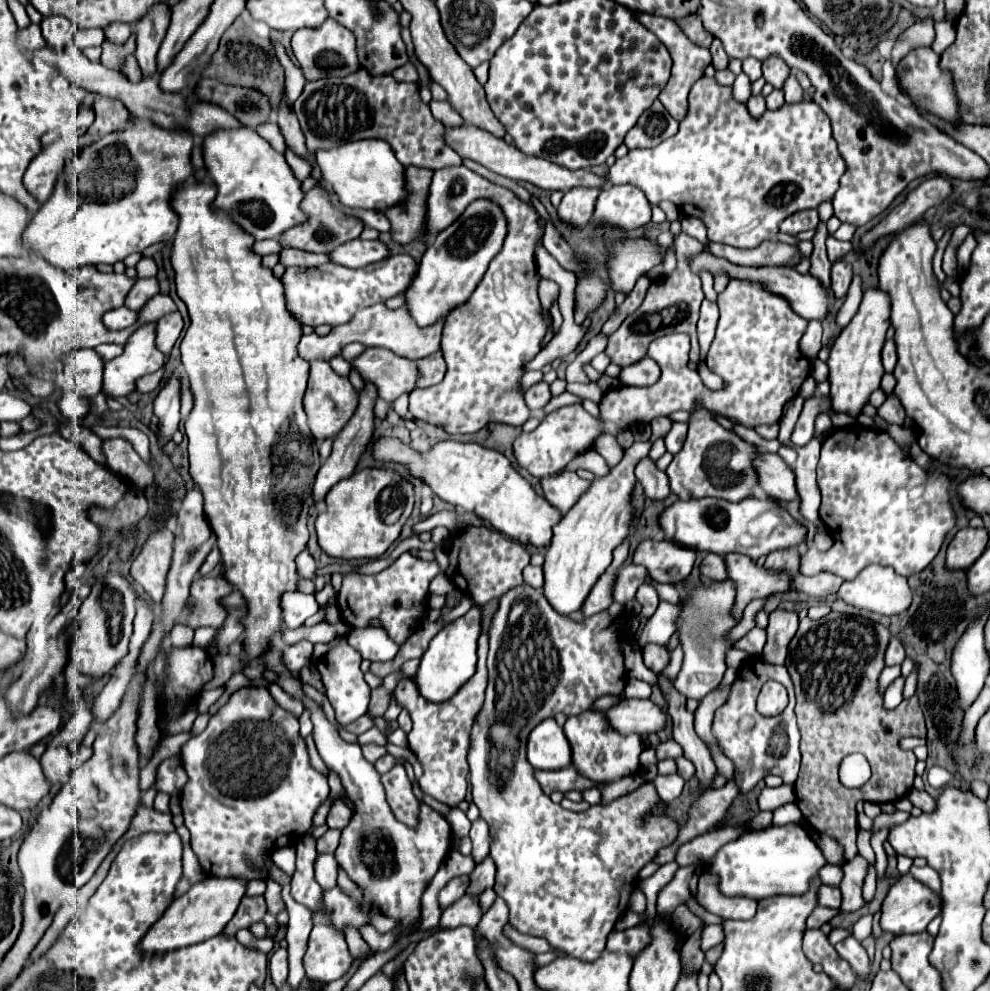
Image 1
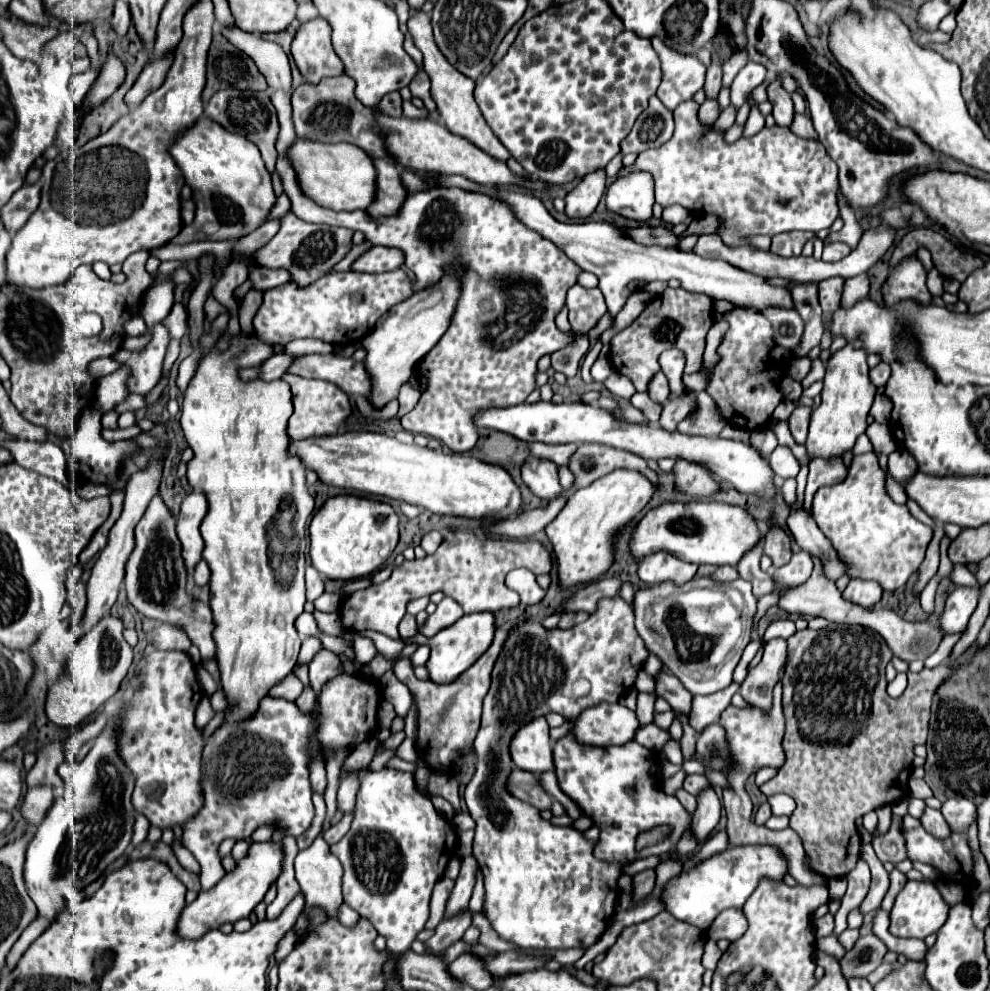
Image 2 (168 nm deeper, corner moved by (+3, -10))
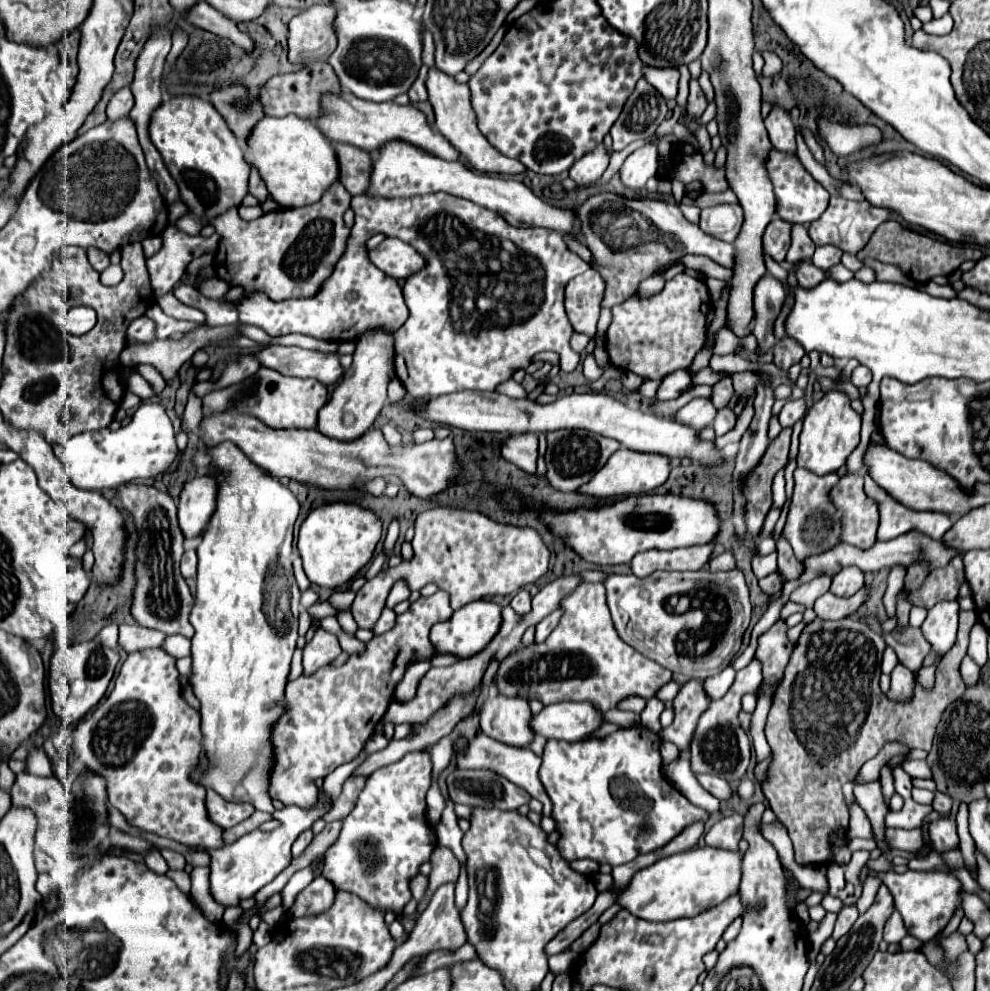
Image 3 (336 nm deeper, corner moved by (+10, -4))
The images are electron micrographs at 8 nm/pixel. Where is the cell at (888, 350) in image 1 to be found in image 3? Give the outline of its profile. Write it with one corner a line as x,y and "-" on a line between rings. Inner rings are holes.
858,366
854,372
852,372
852,384
856,388
862,388
862,386
868,386
872,380
872,372
866,368
866,366

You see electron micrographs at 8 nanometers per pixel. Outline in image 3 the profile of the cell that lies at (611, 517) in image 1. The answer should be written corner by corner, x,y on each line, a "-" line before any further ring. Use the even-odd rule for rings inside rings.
620,448
618,452
614,452
610,456
606,466
598,474
594,474
594,478
590,482
582,484
576,492
584,494
584,496
592,496
592,498
614,498
620,494
644,494
644,492
650,492
650,490
662,486
666,482
668,474
670,474
670,458
668,456
640,454
634,450

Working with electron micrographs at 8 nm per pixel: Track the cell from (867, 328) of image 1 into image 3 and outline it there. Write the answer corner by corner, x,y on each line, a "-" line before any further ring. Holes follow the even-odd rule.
828,390
824,396
814,402
804,418
800,434
800,452
798,466
812,470
818,476
836,472
848,458
848,454
860,442
860,414
850,406
850,396
844,390

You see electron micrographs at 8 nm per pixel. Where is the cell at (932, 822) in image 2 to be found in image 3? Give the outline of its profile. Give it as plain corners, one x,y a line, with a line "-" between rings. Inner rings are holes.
946,818
946,820
934,820
928,822
928,838
934,850
938,852
948,852
958,846
958,834
956,834
956,822

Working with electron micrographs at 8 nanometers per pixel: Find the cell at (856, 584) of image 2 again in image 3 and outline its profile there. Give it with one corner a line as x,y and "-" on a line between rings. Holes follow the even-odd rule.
846,566
846,568
842,568
842,570
832,578
830,592
836,594
836,596
850,598
850,596
854,596
862,586
864,586
864,572
862,572
860,568

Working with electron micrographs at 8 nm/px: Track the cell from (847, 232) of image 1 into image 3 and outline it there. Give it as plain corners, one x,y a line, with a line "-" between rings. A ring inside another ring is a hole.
830,198
830,204
826,208
826,212
812,222
810,226
810,238
814,240
816,246
822,246
822,244
834,244
838,246
840,250
846,250
846,252
860,252
872,232
890,218
890,210
888,208
878,208
878,206
872,206
870,202
852,202
852,200
846,200
846,198

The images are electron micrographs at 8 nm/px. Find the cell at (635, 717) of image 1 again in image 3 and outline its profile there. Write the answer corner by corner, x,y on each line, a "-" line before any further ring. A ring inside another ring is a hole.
556,702
532,716
532,730
546,738
578,742
604,724
604,714
586,702

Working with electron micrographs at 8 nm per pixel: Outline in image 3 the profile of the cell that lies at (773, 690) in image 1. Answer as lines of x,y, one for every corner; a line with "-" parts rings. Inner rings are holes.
752,658
752,662
736,672
736,680
726,692
724,698
714,700
710,708
700,716
698,726
694,730
696,738
690,742
690,768
692,772
704,772
704,774
714,774
722,776
726,782
738,782
750,762
750,742
748,734
740,728
738,722
738,712
740,712
740,698
744,694
756,693
762,684
762,664
758,664
758,658

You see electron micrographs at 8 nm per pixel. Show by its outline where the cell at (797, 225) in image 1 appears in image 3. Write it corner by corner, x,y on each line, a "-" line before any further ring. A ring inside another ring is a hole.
774,218
764,232
764,252
768,252
776,262
784,262
792,240
792,224

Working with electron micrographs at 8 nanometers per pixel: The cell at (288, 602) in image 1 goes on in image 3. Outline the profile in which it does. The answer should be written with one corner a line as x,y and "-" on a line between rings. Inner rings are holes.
318,626
314,632
314,638
304,648
304,658
302,658
304,674
306,676
314,674
318,668
330,664
340,654
342,654
342,646
338,642
338,636

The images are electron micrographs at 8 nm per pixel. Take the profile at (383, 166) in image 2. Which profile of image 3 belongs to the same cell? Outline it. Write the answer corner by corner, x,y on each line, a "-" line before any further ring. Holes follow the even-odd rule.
334,144
340,162
340,182
352,194
366,194
370,188
372,156
366,150
358,150
350,144

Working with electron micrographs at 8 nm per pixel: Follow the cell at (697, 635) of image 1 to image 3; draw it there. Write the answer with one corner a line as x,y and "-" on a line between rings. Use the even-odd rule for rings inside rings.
738,568
718,574
710,570
654,572
648,578
612,574
604,586
620,638
670,672
698,680
716,676
730,666
752,616
748,586

